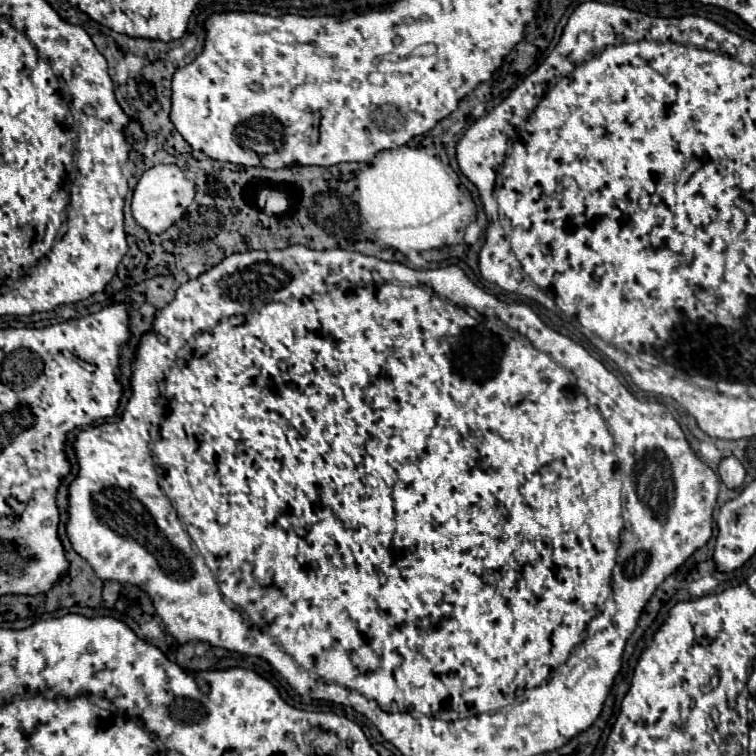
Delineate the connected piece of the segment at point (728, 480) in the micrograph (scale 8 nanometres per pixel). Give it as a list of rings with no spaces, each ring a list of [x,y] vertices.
[[[729,456],[719,462],[719,476],[727,488],[739,488],[745,478],[745,468],[737,458]]]

